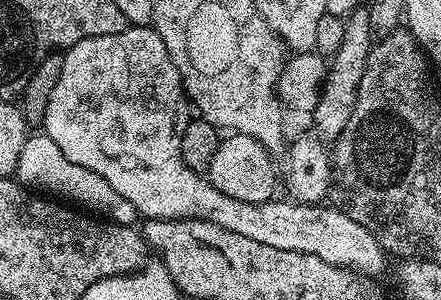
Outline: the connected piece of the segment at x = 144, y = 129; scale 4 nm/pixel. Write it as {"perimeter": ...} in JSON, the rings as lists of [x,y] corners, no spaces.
{"perimeter":[[[130,26],[124,28],[119,34],[92,36],[86,40],[75,42],[68,48],[63,55],[63,70],[59,74],[59,82],[56,83],[55,90],[51,91],[50,101],[47,102],[43,132],[44,135],[51,138],[51,142],[55,142],[55,146],[59,146],[59,150],[63,150],[63,154],[67,154],[67,158],[71,158],[71,162],[75,162],[79,166],[87,166],[87,170],[95,170],[95,174],[99,174],[99,178],[107,178],[107,183],[118,194],[123,194],[123,198],[127,198],[127,202],[131,202],[131,206],[135,206],[138,217],[145,220],[206,220],[207,222],[215,222],[215,226],[223,226],[223,230],[243,234],[243,238],[255,238],[255,242],[263,242],[263,246],[275,246],[279,250],[295,250],[303,254],[315,254],[319,258],[323,258],[323,262],[331,262],[340,268],[350,268],[352,272],[359,272],[362,276],[377,278],[377,275],[384,270],[387,253],[381,247],[381,243],[374,238],[371,230],[359,226],[359,222],[355,222],[355,218],[348,216],[340,207],[324,208],[321,204],[294,202],[289,198],[284,198],[285,200],[272,198],[263,201],[261,204],[237,201],[235,198],[221,193],[220,190],[210,184],[202,173],[191,170],[191,166],[187,166],[187,162],[183,162],[183,150],[181,149],[183,134],[187,130],[190,119],[191,105],[189,97],[185,95],[185,87],[175,62],[171,62],[171,54],[167,54],[167,46],[163,46],[163,38],[159,38],[159,34],[151,26]]]}

